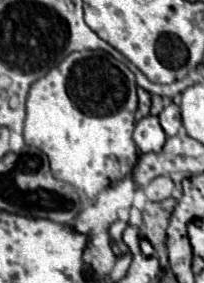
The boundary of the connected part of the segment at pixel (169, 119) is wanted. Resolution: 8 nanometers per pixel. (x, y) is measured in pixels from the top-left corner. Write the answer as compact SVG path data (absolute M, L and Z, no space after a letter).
M175 103L167 105L161 113L159 113L159 119L161 119L161 127L165 131L165 135L177 135L183 121L181 121L181 113L179 113L179 107Z

